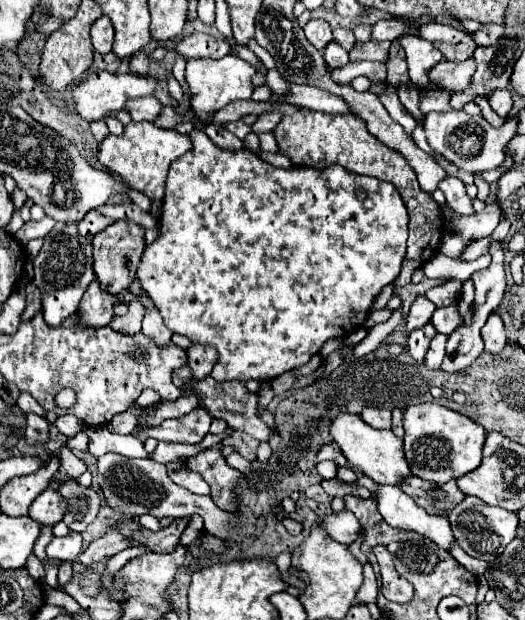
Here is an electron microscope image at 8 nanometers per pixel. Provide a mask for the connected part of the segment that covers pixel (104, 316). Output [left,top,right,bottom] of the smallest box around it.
[78,279,134,329]

